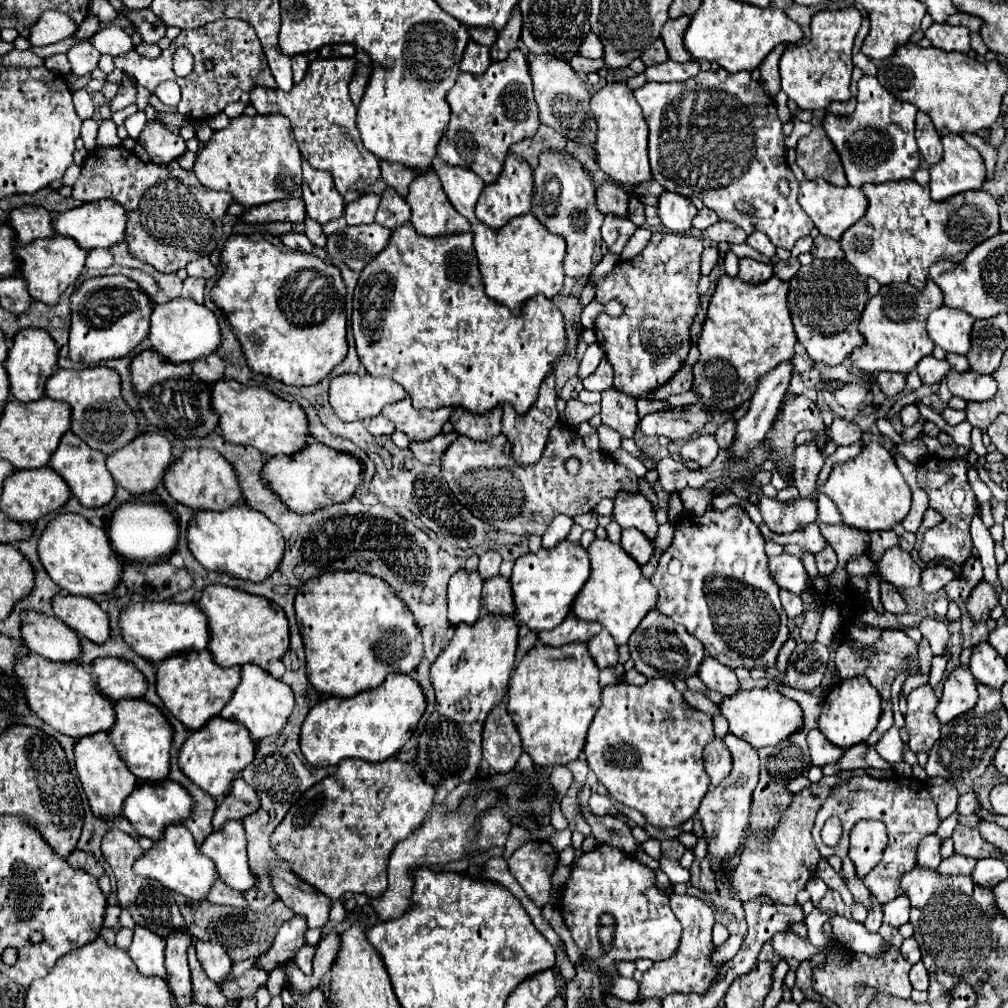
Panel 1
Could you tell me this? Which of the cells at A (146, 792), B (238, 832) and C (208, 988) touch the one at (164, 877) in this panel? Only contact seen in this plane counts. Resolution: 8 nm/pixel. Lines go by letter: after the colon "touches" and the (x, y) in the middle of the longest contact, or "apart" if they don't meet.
A: touches (165, 829)
B: touches (211, 859)
C: apart

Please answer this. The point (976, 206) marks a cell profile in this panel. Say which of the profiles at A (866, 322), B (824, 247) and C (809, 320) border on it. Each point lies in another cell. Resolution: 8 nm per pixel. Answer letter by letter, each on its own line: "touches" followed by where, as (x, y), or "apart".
A: touches (908, 282)
B: touches (841, 249)
C: touches (855, 268)

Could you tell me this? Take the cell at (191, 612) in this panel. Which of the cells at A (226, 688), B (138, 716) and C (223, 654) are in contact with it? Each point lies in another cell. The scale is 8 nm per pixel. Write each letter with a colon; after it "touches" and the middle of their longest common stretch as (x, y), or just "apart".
A: touches (181, 652)
B: apart
C: touches (207, 622)

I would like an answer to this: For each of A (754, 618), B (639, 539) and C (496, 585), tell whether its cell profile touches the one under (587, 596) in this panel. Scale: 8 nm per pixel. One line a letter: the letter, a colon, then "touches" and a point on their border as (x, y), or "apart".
A: touches (657, 591)
B: touches (629, 554)
C: apart

